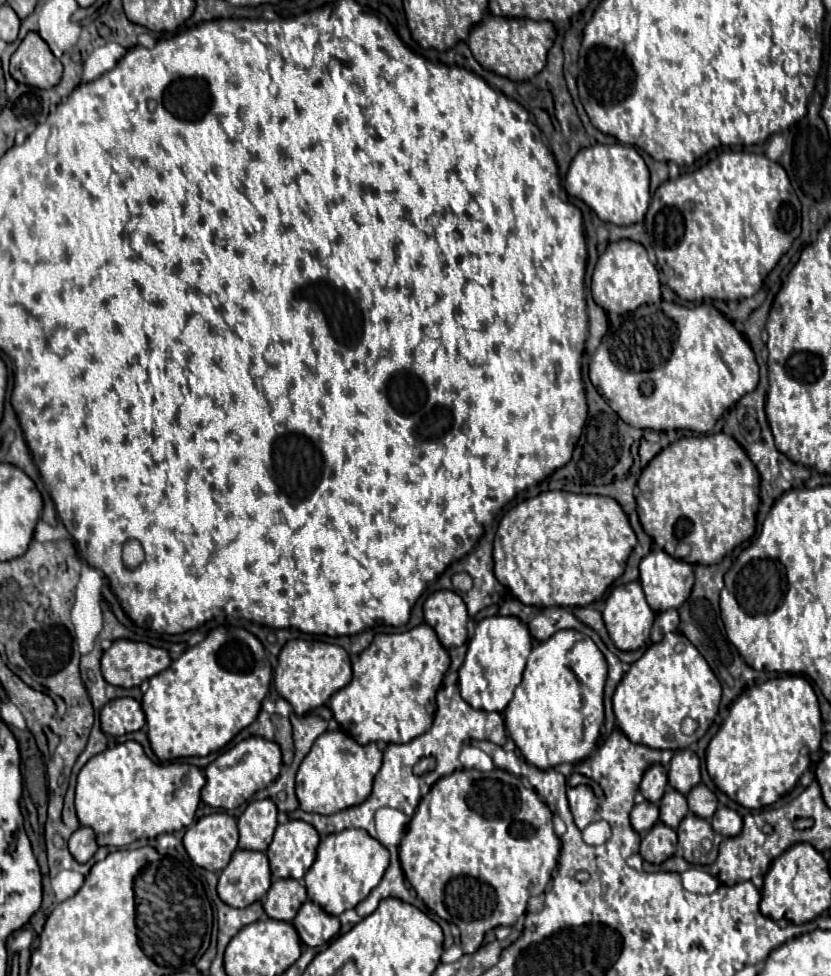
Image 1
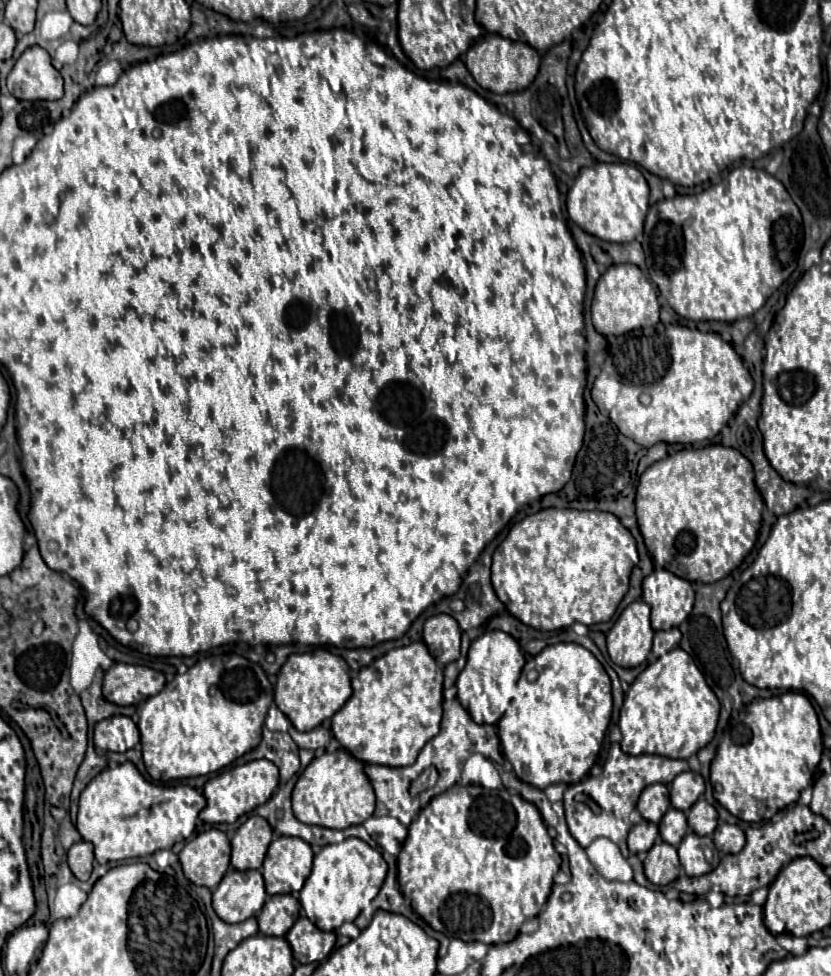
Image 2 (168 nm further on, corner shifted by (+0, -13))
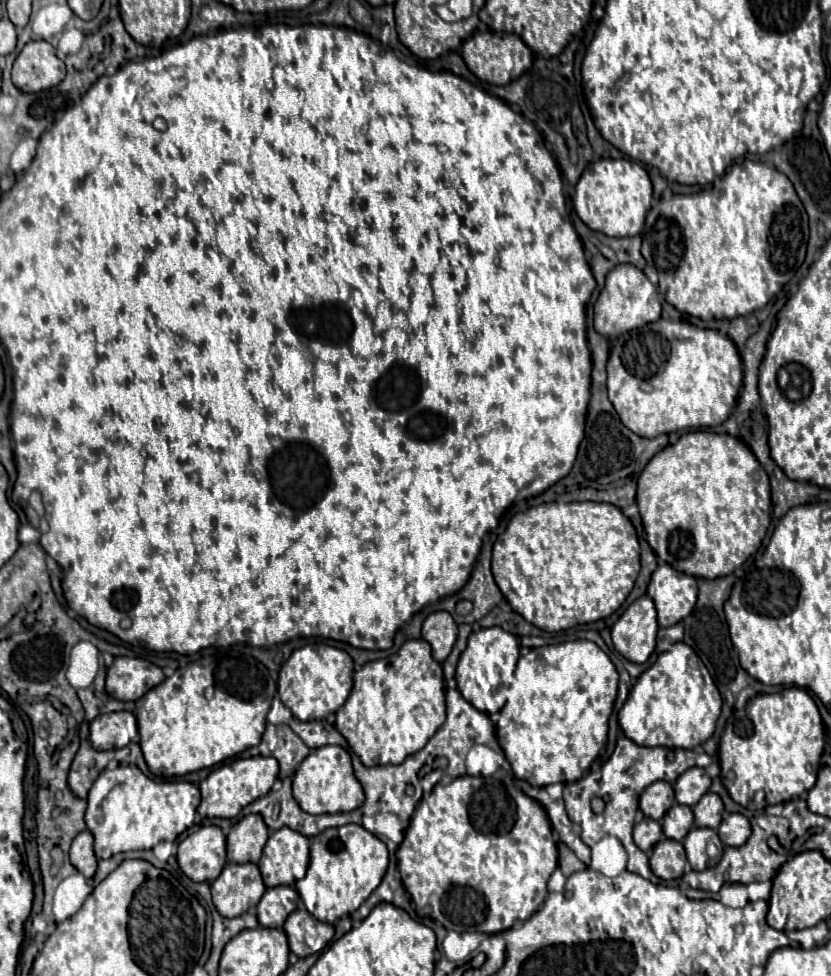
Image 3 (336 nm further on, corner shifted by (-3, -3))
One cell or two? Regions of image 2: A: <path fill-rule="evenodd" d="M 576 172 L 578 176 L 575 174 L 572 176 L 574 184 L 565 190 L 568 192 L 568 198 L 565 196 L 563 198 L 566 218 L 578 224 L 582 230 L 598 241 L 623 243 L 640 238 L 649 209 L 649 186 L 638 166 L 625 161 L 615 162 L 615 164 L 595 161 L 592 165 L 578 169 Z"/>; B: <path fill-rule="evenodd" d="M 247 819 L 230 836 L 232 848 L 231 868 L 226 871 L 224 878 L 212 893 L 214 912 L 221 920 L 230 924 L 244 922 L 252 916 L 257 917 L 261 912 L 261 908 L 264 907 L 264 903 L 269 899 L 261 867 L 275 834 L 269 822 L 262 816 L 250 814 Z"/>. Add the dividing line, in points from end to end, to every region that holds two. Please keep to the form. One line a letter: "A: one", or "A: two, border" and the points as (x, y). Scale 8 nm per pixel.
A: one
B: two, border (231, 867), (233, 866), (237, 869), (260, 869)

